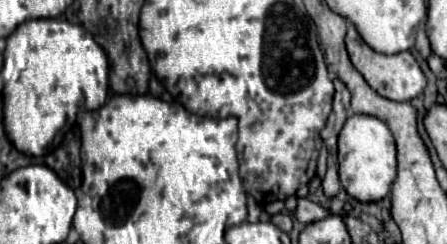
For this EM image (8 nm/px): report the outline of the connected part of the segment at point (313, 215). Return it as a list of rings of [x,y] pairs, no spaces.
[[[297,197],[297,207],[293,213],[297,213],[297,219],[301,223],[311,223],[311,221],[319,221],[319,219],[327,217],[327,211],[321,205],[311,203],[305,197]]]

